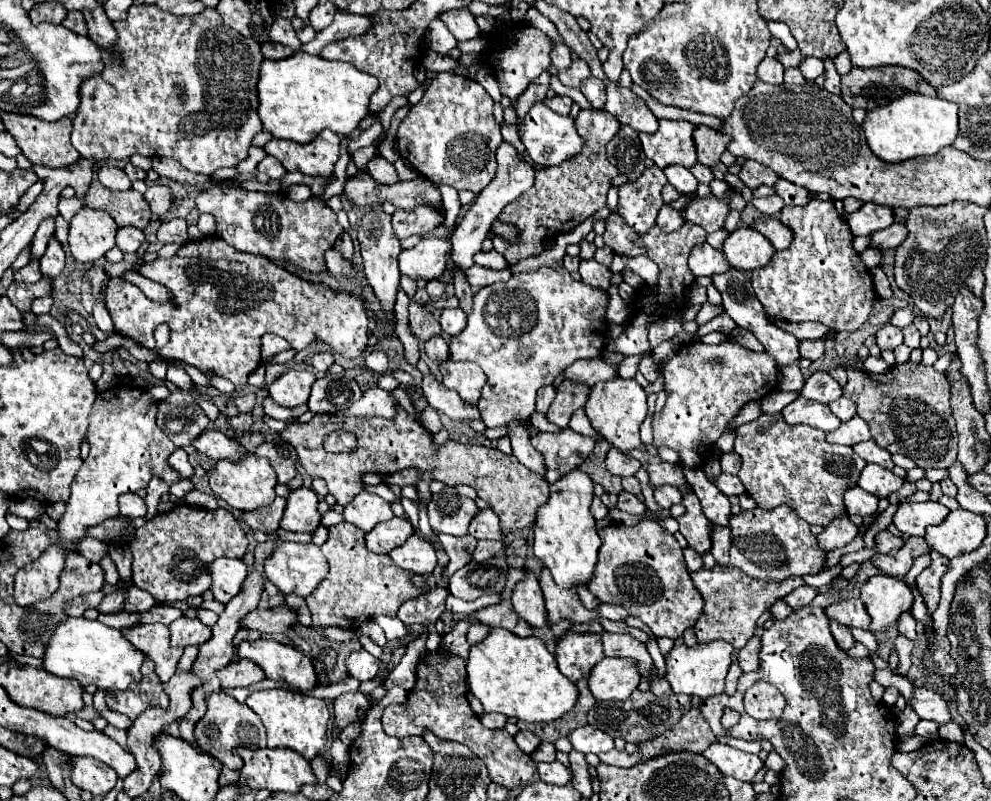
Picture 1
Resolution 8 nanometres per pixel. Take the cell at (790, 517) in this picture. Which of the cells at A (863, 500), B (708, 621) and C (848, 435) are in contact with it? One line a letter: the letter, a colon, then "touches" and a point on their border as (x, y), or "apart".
A: apart
B: touches (761, 580)
C: apart

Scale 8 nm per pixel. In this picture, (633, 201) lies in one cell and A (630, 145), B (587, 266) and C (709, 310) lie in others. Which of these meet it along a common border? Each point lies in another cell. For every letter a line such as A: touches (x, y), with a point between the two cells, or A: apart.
A: touches (641, 174)
B: apart
C: apart

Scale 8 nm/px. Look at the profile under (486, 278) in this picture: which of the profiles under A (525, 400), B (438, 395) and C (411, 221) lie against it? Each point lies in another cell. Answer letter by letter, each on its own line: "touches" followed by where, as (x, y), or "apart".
A: touches (495, 282)
B: apart
C: apart

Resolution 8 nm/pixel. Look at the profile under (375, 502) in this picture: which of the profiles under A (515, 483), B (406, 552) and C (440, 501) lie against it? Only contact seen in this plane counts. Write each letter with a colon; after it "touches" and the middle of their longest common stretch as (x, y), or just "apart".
A: touches (353, 498)
B: apart
C: apart

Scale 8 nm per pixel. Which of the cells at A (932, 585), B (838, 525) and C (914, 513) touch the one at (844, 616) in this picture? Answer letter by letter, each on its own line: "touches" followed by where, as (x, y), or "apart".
A: apart
B: apart
C: apart

